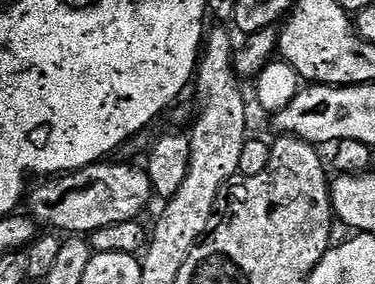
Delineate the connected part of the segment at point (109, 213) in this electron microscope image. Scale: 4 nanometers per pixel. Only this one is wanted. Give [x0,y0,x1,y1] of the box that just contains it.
[26,163,153,235]

